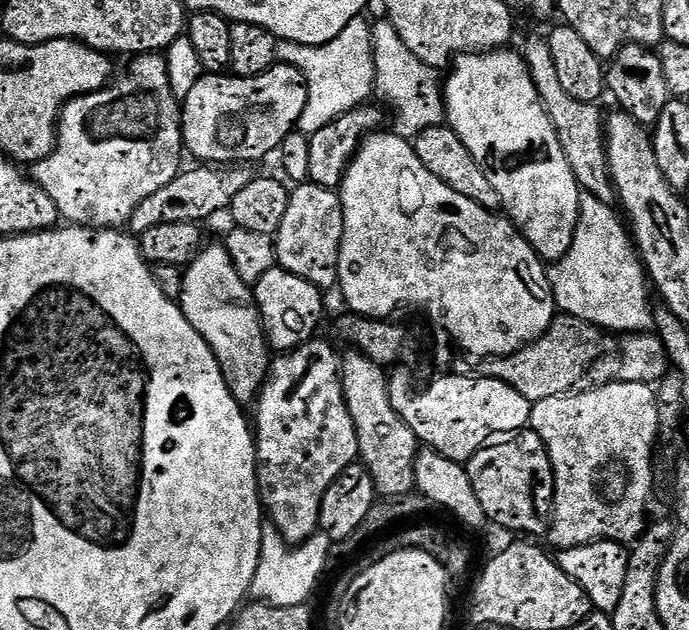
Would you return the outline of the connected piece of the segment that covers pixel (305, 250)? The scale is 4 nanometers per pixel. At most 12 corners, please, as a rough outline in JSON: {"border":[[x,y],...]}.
{"border":[[291,189],[276,263],[335,289],[344,211],[333,189]]}

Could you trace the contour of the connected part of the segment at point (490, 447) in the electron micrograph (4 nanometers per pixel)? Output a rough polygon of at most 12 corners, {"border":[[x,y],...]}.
{"border":[[531,430],[466,461],[489,521],[543,533],[556,483]]}

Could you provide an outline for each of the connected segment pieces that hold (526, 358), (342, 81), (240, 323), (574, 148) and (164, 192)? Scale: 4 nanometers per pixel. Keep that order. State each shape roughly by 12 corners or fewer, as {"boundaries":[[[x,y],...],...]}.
{"boundaries":[[[558,314],[479,375],[533,402],[613,383],[613,337]],[[372,27],[325,44],[281,40],[276,59],[308,87],[310,137],[373,95]],[[223,243],[183,269],[178,303],[230,394],[251,405],[270,363],[253,289]],[[547,39],[522,47],[576,183],[613,203],[606,122],[570,98]],[[244,164],[185,167],[138,202],[139,234],[205,222],[254,179]]]}

